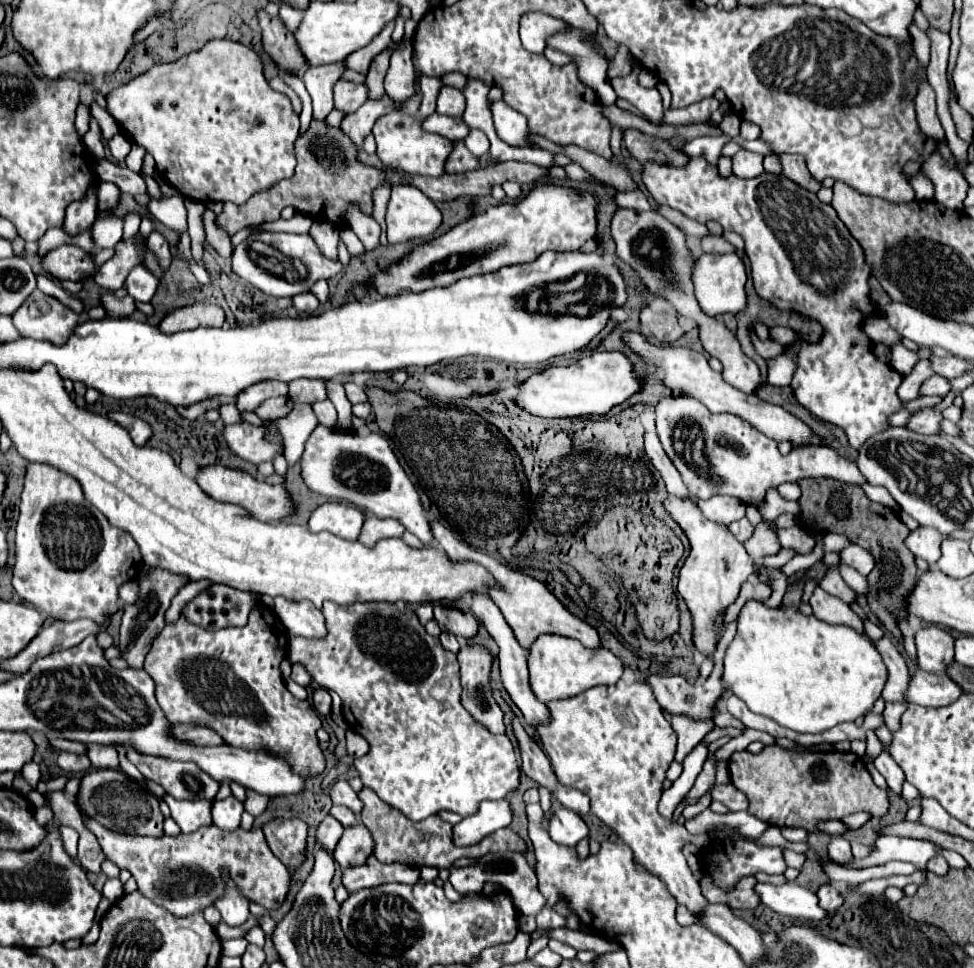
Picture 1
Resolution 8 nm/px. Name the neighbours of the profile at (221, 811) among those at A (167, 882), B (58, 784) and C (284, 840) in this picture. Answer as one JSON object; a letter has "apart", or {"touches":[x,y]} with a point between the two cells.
{"A":{"touches":[223,829]},"B":"apart","C":"apart"}

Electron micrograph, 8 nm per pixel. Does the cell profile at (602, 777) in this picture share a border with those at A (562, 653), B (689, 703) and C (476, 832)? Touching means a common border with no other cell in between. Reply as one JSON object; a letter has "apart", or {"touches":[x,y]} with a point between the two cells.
{"A":{"touches":[583,691]},"B":{"touches":[656,700]},"C":"apart"}

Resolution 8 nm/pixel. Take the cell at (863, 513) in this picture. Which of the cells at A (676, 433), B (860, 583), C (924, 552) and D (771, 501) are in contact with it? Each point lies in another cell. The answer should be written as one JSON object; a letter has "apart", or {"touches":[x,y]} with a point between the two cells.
{"A":{"touches":[830,479]},"B":{"touches":[867,585]},"C":{"touches":[907,546]},"D":{"touches":[799,508]}}

